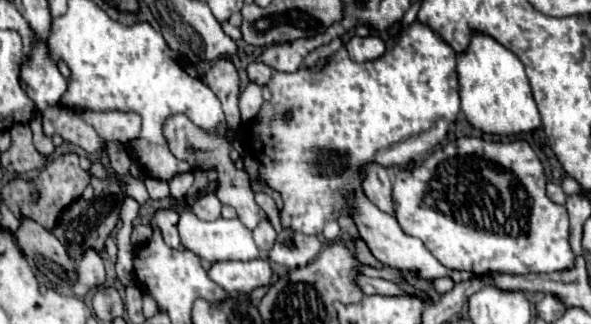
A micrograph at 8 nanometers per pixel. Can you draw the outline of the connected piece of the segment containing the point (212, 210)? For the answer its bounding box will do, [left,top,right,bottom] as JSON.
[192,193,222,221]

